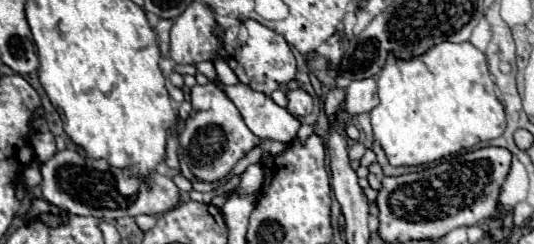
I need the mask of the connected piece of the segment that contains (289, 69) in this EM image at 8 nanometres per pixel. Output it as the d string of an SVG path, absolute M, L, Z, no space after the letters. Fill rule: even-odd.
M243 21L235 27L229 27L223 39L223 47L227 51L229 67L235 71L239 81L255 91L273 93L295 77L295 57L287 41L257 21Z

